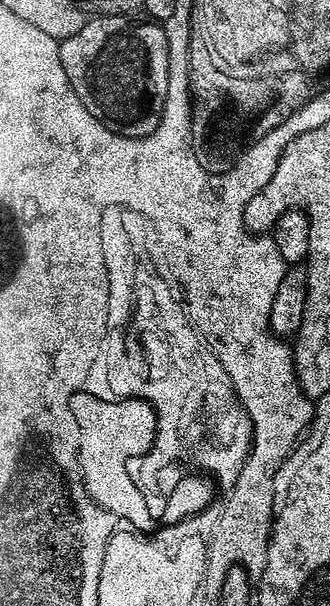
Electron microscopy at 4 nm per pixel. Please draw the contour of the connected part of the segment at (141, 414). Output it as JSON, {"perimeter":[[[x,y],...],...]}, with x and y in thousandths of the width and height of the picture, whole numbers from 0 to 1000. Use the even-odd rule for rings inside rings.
{"perimeter":[[[224,649],[206,667],[236,698],[233,723],[248,731],[303,731],[315,757],[327,757],[327,764],[355,764],[361,779],[376,779],[400,757],[421,757],[461,738],[476,708],[473,678],[439,660],[321,660]],[[315,731],[327,731],[327,738],[315,738]]]}

